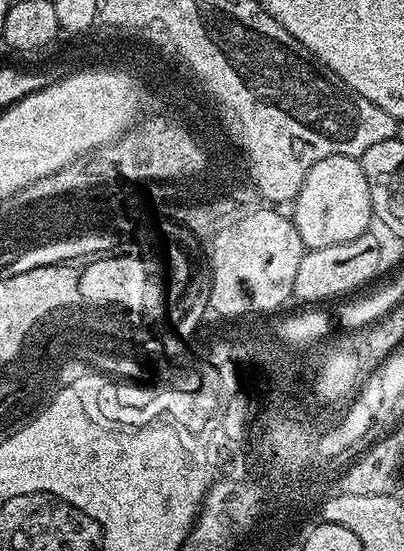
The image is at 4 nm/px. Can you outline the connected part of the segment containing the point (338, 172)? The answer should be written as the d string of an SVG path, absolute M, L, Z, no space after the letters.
M326 156L310 168L302 188L296 193L290 217L302 236L305 247L326 248L330 244L342 244L358 236L369 233L371 222L374 222L370 184L362 172L359 161L350 156Z

